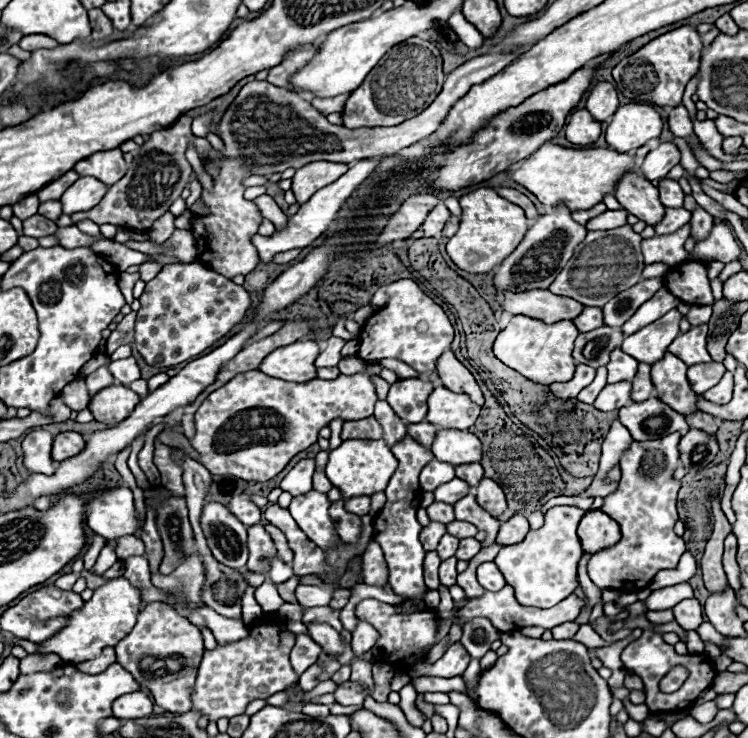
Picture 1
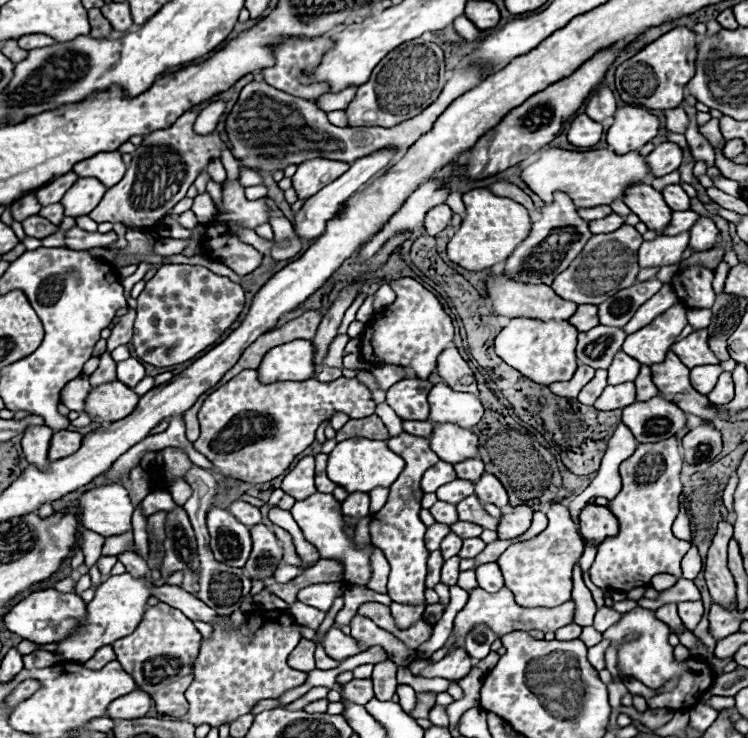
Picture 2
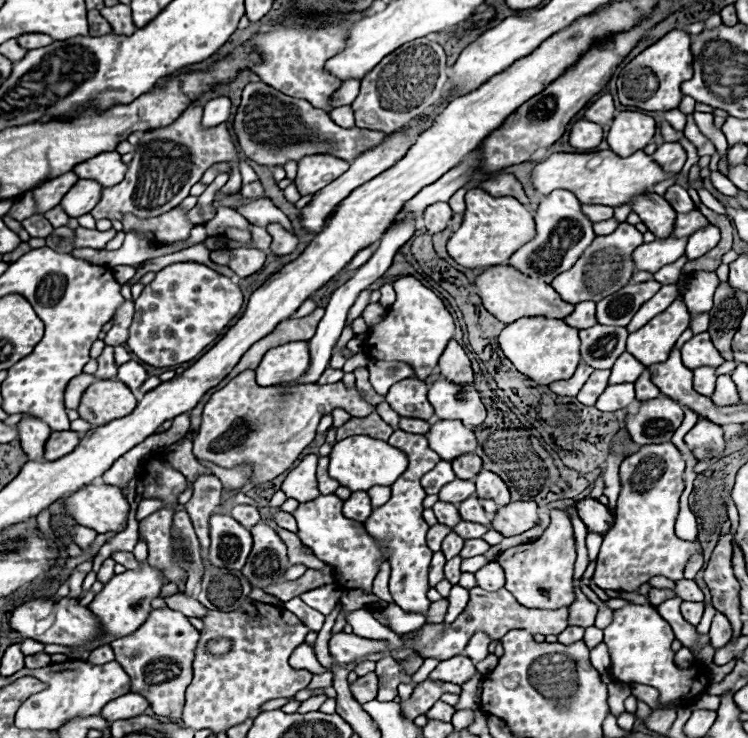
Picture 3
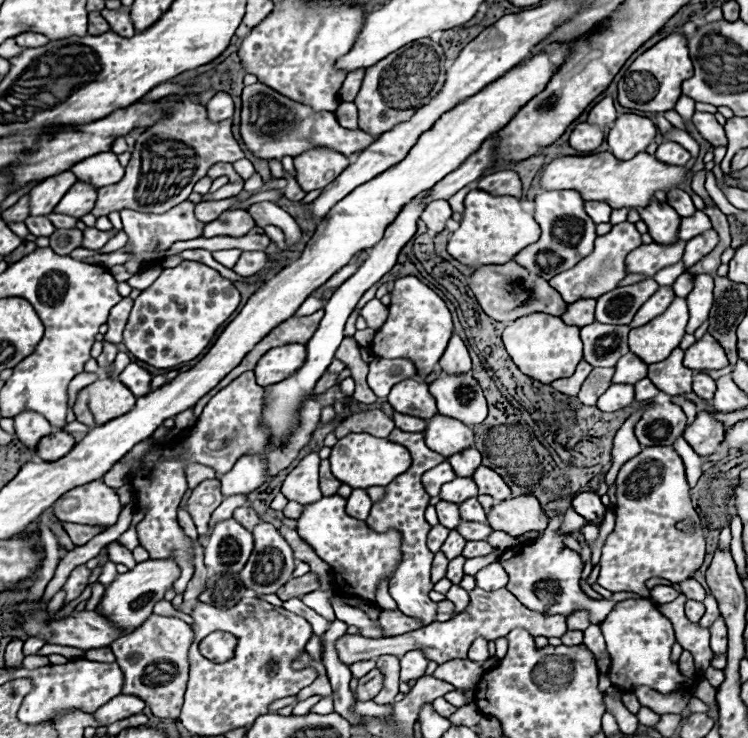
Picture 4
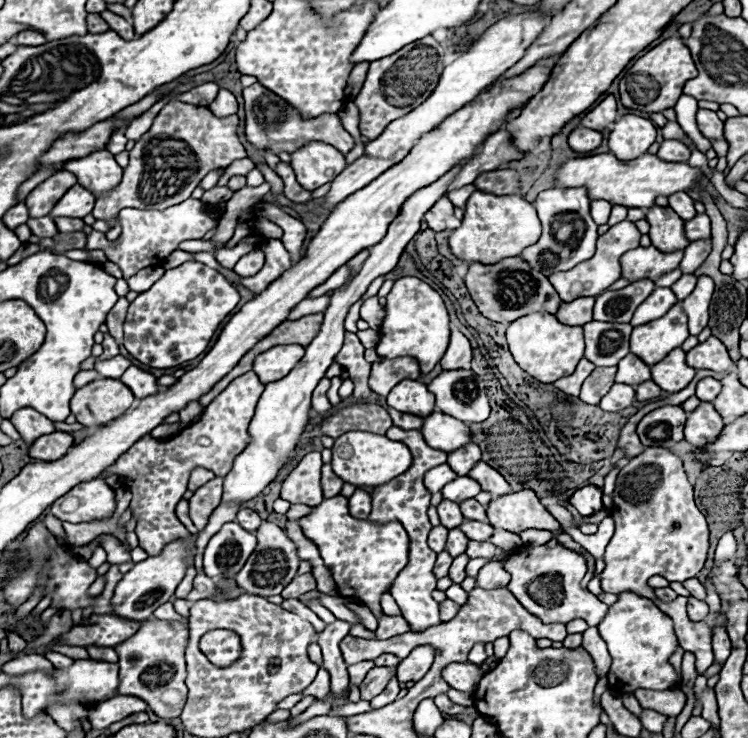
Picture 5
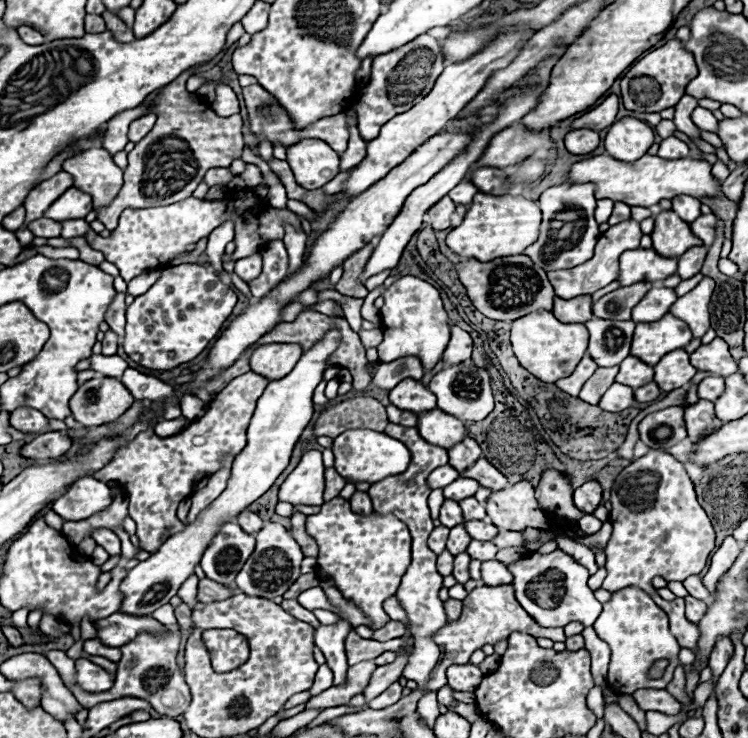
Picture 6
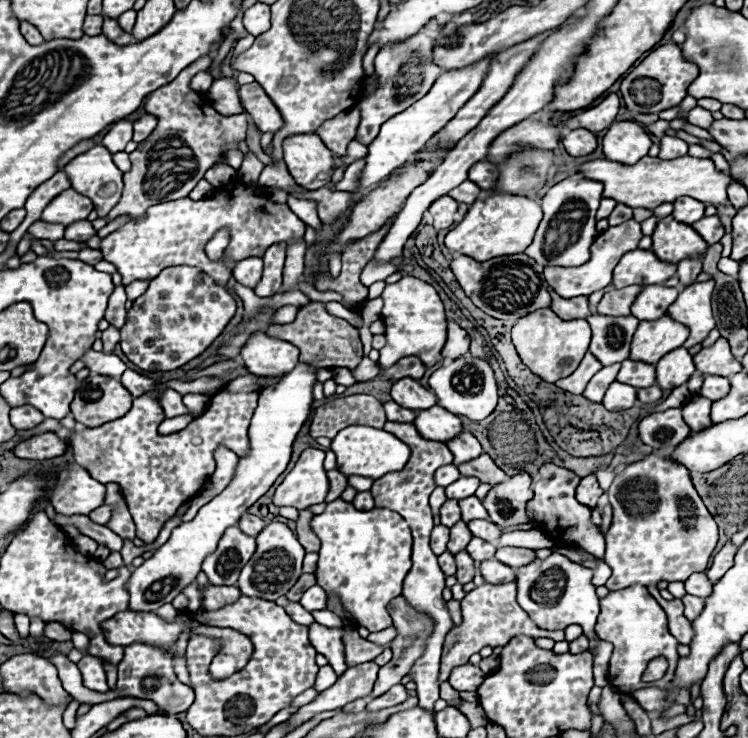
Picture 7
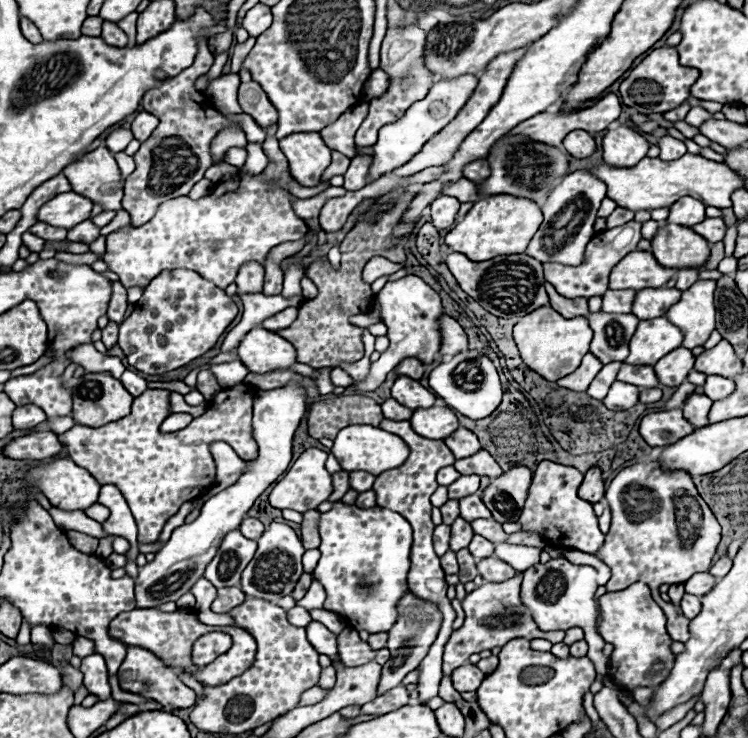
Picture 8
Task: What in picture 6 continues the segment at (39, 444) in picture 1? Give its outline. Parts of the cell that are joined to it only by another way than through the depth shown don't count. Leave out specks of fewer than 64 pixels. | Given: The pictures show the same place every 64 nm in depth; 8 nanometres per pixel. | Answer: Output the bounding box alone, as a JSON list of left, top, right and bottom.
[10,408,48,432]

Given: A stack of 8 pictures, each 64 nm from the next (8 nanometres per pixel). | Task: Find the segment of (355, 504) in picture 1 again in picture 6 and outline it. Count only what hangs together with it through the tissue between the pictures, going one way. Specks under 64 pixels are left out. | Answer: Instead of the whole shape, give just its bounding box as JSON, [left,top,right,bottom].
[350,492,372,512]

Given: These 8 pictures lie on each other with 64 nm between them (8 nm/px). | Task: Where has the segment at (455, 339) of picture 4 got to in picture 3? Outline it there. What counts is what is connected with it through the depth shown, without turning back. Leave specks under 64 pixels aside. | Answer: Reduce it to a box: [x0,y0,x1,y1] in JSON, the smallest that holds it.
[438,338,472,384]

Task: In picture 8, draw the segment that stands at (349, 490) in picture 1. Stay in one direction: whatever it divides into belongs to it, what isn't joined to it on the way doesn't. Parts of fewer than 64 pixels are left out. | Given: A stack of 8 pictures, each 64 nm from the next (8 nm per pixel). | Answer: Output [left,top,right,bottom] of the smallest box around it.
[332,424,408,476]

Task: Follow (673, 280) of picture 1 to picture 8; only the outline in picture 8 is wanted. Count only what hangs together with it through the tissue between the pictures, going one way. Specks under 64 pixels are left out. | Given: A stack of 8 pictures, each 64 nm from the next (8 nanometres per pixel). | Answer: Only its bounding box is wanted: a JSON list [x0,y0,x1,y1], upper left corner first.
[666,280,716,348]

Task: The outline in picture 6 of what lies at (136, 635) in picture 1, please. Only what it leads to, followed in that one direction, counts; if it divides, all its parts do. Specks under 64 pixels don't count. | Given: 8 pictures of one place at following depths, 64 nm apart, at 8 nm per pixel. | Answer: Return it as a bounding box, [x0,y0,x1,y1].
[46,630,192,718]

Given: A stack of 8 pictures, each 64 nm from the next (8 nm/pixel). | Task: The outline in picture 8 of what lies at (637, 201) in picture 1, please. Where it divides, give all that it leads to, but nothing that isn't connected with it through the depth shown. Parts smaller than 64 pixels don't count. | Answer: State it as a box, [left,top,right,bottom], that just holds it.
[652,228,710,268]

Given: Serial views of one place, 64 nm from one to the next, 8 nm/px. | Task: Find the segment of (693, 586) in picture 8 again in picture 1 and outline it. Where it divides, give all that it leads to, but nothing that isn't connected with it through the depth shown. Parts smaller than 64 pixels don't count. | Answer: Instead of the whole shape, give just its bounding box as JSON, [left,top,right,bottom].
[644,582,694,610]

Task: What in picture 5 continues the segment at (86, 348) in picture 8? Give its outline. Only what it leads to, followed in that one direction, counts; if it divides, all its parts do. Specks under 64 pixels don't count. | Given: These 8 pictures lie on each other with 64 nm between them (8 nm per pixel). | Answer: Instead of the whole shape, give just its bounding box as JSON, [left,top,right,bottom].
[94,354,130,378]

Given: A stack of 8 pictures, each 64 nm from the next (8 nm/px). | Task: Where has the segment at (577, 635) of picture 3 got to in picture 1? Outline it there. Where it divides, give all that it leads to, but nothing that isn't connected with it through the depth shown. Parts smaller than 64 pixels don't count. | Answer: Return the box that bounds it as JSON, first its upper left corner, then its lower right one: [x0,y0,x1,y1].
[552,622,580,640]

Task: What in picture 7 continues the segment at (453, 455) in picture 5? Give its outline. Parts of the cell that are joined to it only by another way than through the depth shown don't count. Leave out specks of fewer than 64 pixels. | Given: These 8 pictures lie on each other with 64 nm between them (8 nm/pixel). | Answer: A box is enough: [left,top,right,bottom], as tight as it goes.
[446,432,482,464]

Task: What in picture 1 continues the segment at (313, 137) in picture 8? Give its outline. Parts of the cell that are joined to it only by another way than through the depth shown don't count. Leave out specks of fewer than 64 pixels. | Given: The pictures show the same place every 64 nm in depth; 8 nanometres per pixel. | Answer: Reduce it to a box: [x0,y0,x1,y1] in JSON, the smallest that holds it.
[292,160,348,204]

